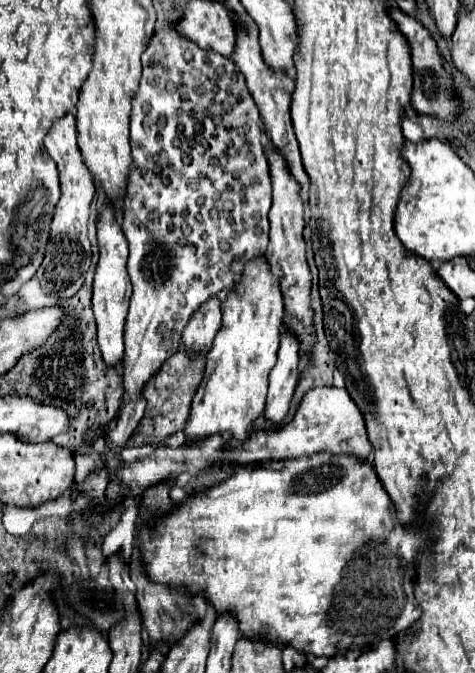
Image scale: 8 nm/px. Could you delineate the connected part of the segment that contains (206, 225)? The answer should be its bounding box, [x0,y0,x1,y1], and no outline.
[106,24,270,454]

